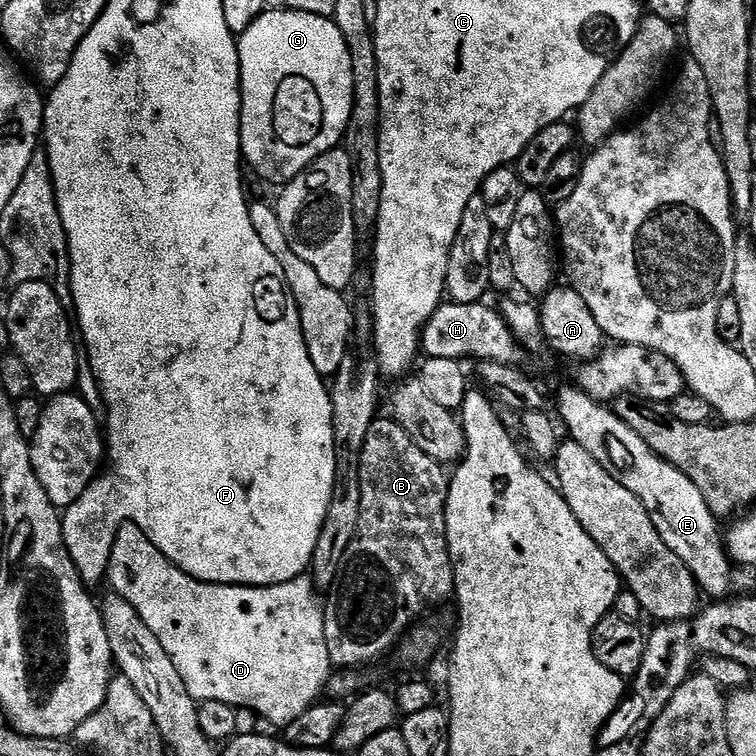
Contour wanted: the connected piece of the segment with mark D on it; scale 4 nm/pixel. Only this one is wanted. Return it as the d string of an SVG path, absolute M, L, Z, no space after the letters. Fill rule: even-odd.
M124 524L118 530L112 547L106 580L107 583L112 583L111 591L115 595L121 596L126 602L130 602L130 606L138 612L142 622L146 622L146 626L150 628L154 638L158 638L158 642L162 644L162 650L166 650L170 662L174 662L178 674L182 674L182 682L186 682L186 690L198 702L206 700L226 702L231 708L237 710L249 708L250 711L257 712L262 719L277 724L277 729L283 730L290 722L294 722L294 718L302 718L302 714L306 714L306 710L310 710L313 704L323 697L320 695L329 687L334 675L334 665L330 658L330 650L326 650L324 609L321 597L316 597L318 589L307 575L294 578L290 582L275 584L269 588L244 588L241 584L207 584L196 580L193 576L187 576L181 568L171 564L166 558L166 554L162 554L162 550L158 550L158 546L154 546L154 542L150 542L148 535L138 525Z

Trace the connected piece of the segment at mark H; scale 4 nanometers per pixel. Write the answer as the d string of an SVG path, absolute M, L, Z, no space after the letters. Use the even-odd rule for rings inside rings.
M488 302L478 304L441 303L438 310L426 322L420 334L420 347L427 358L450 358L463 361L469 356L475 362L493 360L503 364L519 365L522 349L508 328L503 315Z

